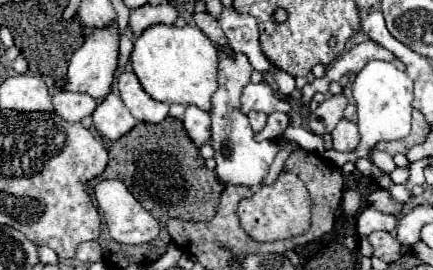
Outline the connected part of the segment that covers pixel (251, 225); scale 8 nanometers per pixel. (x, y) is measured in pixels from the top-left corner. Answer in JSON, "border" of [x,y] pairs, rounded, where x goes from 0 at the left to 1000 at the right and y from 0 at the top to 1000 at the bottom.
{"border":[[[656,633],[647,641],[633,685],[596,693],[582,730],[559,737],[550,767],[550,804],[554,804],[564,856],[591,893],[642,893],[642,885],[684,878],[711,856],[716,767],[721,767],[721,744],[693,656],[670,633]]]}

